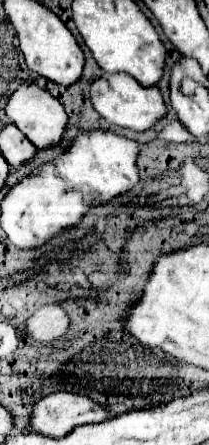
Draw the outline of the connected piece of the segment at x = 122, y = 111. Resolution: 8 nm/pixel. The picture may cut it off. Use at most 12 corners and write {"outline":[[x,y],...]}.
{"outline":[[103,73],[91,103],[109,125],[147,131],[167,115],[159,89]]}

